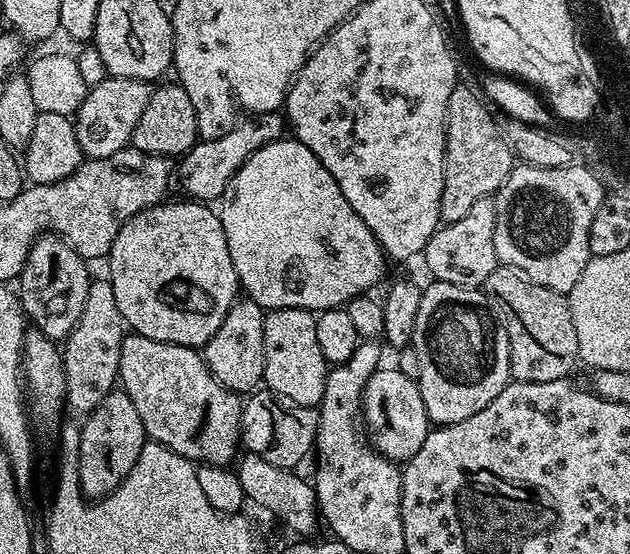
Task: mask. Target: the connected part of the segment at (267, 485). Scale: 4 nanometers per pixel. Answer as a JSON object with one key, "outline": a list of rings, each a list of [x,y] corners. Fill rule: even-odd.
{"outline":[[[245,452],[237,462],[236,470],[245,498],[256,503],[278,520],[282,521],[298,537],[308,537],[319,526],[319,505],[316,504],[316,488],[304,481],[297,472],[276,466],[259,459],[254,453]]]}

